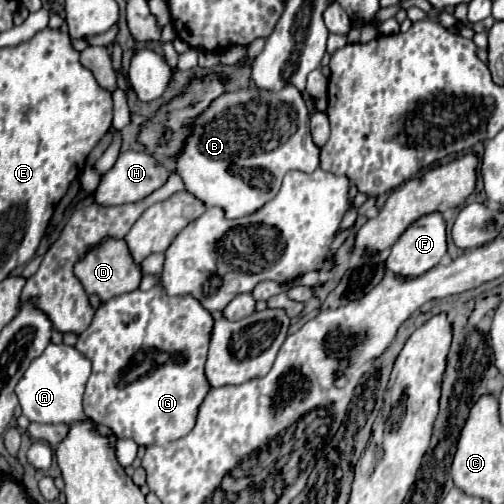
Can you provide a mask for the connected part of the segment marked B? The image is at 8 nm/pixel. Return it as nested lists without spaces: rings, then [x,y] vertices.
[[[285,86],[279,92],[239,90],[217,98],[199,118],[193,120],[193,132],[175,166],[185,182],[185,190],[197,196],[207,208],[221,208],[225,218],[243,218],[263,208],[279,192],[281,180],[289,170],[313,172],[319,168],[319,152],[309,130],[309,110],[295,86]]]

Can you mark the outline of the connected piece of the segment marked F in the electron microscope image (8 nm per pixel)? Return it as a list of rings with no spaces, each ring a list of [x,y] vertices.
[[[439,212],[421,216],[415,224],[411,224],[401,236],[399,240],[393,244],[389,258],[385,260],[385,268],[389,272],[393,272],[399,278],[417,278],[421,274],[425,274],[427,270],[431,270],[433,266],[437,266],[441,262],[441,258],[447,252],[447,236],[445,236],[445,224]]]

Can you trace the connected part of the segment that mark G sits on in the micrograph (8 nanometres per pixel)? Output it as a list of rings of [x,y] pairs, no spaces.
[[[153,286],[151,290],[147,292],[141,292],[141,290],[133,290],[133,292],[127,292],[127,294],[121,294],[121,296],[115,296],[107,302],[103,302],[95,316],[93,316],[93,322],[89,324],[89,328],[85,332],[79,334],[79,340],[75,344],[75,348],[79,352],[83,352],[87,358],[91,358],[93,362],[93,372],[89,376],[89,382],[87,382],[87,390],[85,390],[85,396],[83,396],[83,410],[85,414],[97,422],[97,424],[103,424],[107,428],[111,428],[119,438],[131,438],[135,440],[139,446],[153,446],[153,444],[163,444],[163,442],[171,442],[171,440],[177,440],[181,436],[185,436],[193,424],[195,424],[195,412],[199,408],[199,404],[203,402],[205,394],[209,392],[209,382],[203,374],[203,366],[205,366],[205,360],[207,360],[207,348],[209,348],[209,332],[211,332],[211,326],[213,326],[213,318],[211,314],[191,296],[169,296],[163,286]]]

